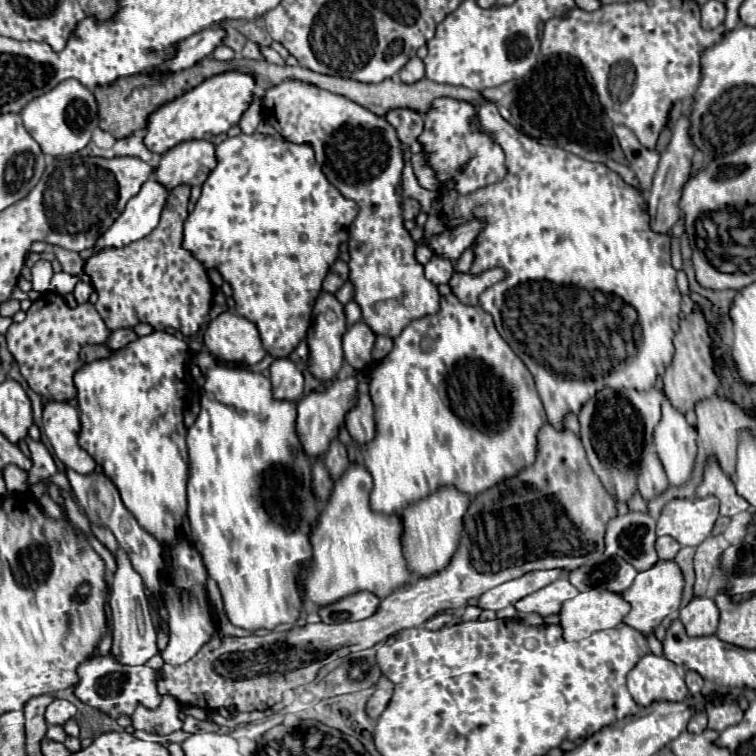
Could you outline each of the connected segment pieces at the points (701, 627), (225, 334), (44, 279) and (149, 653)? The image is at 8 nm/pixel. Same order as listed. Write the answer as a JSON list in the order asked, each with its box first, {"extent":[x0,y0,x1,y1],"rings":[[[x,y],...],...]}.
[{"extent":[680,596,718,636],"rings":[[[694,596],[688,606],[680,608],[680,620],[690,636],[708,636],[716,632],[718,608],[714,600]]]},{"extent":[204,312,266,364],"rings":[[[224,312],[208,324],[204,346],[210,354],[232,362],[258,364],[266,356],[256,324],[234,312]]]},{"extent":[32,260,52,292],"rings":[[[38,260],[32,266],[32,286],[38,292],[50,290],[50,278],[52,278],[52,266],[46,260]]]},{"extent":[110,548,158,664],"rings":[[[118,548],[118,552],[114,554],[116,558],[116,572],[110,584],[110,606],[112,606],[112,636],[114,636],[114,644],[112,644],[112,654],[122,662],[122,664],[146,664],[154,654],[158,654],[156,648],[156,630],[152,626],[152,618],[150,618],[150,606],[148,606],[148,598],[146,598],[146,588],[142,582],[142,576],[136,572],[136,568],[132,566],[128,554]]]}]

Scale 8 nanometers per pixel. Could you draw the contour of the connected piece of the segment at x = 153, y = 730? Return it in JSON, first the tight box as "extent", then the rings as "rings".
{"extent":[132,696,182,734],"rings":[[[164,696],[162,704],[156,710],[148,710],[138,706],[132,714],[132,726],[136,730],[144,730],[150,734],[172,734],[182,728],[182,720],[178,718],[178,702],[172,696]]]}

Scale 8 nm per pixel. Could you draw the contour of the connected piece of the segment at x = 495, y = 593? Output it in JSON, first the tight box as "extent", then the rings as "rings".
{"extent":[478,572,562,610],"rings":[[[528,572],[528,576],[520,576],[516,580],[504,582],[492,590],[488,590],[486,594],[480,596],[478,600],[478,608],[480,610],[502,610],[506,606],[516,604],[520,598],[548,586],[552,580],[556,580],[562,572]]]}

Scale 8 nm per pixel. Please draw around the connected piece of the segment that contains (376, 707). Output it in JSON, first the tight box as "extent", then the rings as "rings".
{"extent":[366,676,392,718],"rings":[[[382,676],[380,682],[376,684],[374,694],[370,696],[370,700],[368,700],[368,704],[366,704],[366,714],[368,714],[370,718],[378,718],[378,716],[384,712],[384,708],[388,706],[390,698],[392,698],[392,682]]]}

